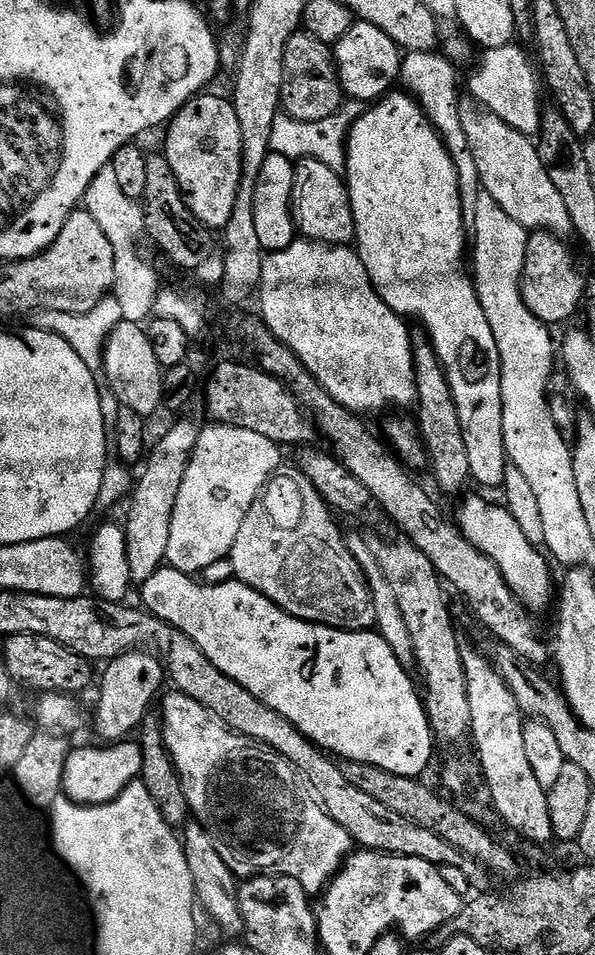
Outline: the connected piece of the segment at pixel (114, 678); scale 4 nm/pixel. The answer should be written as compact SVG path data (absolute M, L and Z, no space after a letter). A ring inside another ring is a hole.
M137 650L127 652L116 659L107 661L104 681L100 684L100 706L98 708L98 724L96 732L104 742L124 742L141 727L144 716L152 704L161 695L160 687L166 680L166 664L163 659L151 656L151 651ZM152 704L152 705L151 705Z

